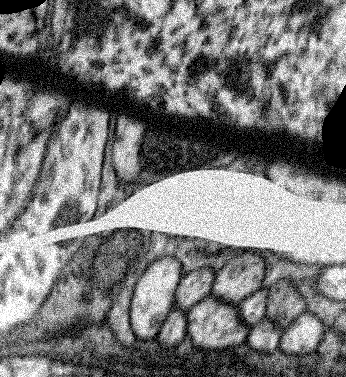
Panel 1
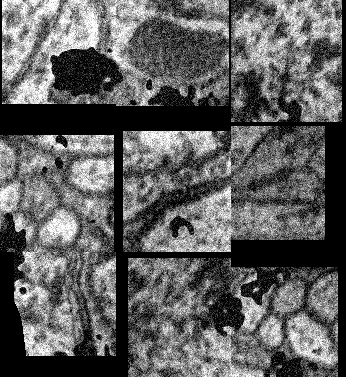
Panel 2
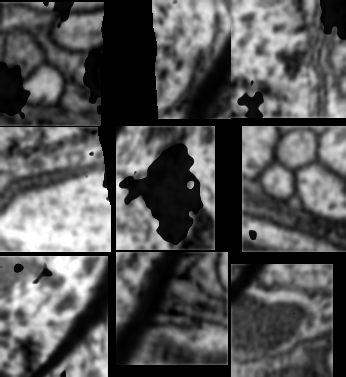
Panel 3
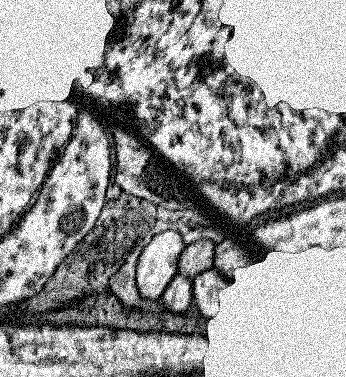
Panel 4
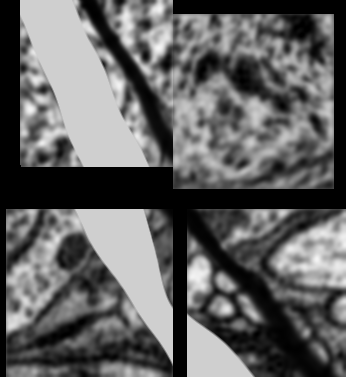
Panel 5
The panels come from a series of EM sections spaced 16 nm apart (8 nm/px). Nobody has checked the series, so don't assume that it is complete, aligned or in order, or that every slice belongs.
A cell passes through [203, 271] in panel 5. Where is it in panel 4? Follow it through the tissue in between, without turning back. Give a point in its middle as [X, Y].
[159, 264]

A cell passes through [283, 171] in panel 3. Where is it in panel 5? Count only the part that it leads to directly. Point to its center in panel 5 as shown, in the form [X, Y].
[222, 307]

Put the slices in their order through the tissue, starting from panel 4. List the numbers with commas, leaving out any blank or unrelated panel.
4, 2, 3, 1, 5

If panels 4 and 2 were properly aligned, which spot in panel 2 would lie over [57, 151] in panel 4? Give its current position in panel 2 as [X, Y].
[46, 23]

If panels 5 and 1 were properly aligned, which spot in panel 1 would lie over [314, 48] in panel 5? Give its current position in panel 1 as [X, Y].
[314, 22]

